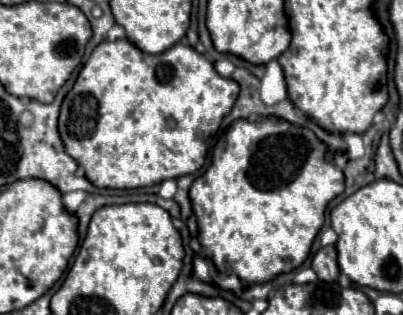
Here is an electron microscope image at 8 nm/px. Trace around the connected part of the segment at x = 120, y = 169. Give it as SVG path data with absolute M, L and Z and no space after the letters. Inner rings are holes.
M125 38L115 40L115 42L101 42L101 44L95 46L89 60L83 64L73 88L63 98L61 114L59 114L59 134L61 134L61 140L63 140L65 152L85 170L85 178L93 186L97 186L97 188L119 188L119 190L153 186L153 184L161 184L163 180L169 180L169 178L181 178L181 176L193 174L203 166L205 156L207 156L207 140L205 138L211 138L219 130L223 116L233 108L233 104L237 100L237 90L239 90L237 82L233 82L231 78L221 78L215 72L213 64L209 60L205 60L199 52L195 52L191 46L175 44L167 52L153 56L153 54L143 54L131 42L127 42Z

